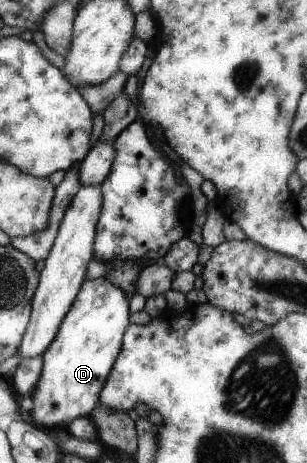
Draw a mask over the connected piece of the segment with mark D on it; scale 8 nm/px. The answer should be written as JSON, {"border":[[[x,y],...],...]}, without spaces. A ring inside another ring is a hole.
{"border":[[[104,278],[86,280],[80,287],[79,294],[71,309],[67,312],[61,327],[41,359],[43,360],[39,382],[31,394],[33,404],[30,415],[35,426],[42,429],[65,426],[75,418],[88,416],[99,402],[99,392],[106,385],[108,375],[111,374],[119,352],[122,350],[123,334],[129,321],[129,300],[120,287],[111,284]]]}

